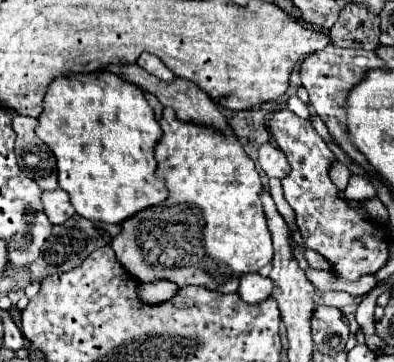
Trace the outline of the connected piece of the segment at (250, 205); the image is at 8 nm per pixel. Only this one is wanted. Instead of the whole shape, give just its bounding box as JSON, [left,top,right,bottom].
[110,107,272,293]

